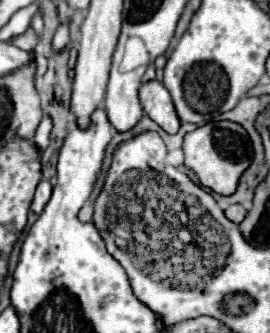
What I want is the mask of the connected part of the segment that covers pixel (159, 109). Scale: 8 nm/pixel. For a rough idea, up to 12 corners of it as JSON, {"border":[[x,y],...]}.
{"border":[[159,80],[145,82],[139,98],[145,114],[167,134],[181,120],[169,90]]}

